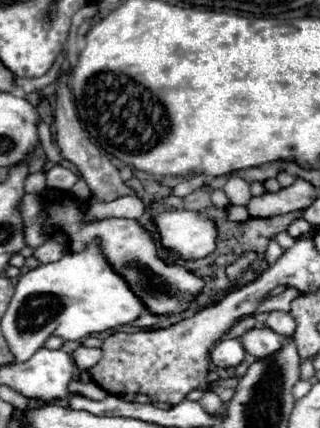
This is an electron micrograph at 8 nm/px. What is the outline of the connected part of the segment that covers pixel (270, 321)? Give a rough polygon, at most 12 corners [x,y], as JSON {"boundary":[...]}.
{"boundary":[[269,312],[265,326],[281,336],[293,336],[289,312]]}

